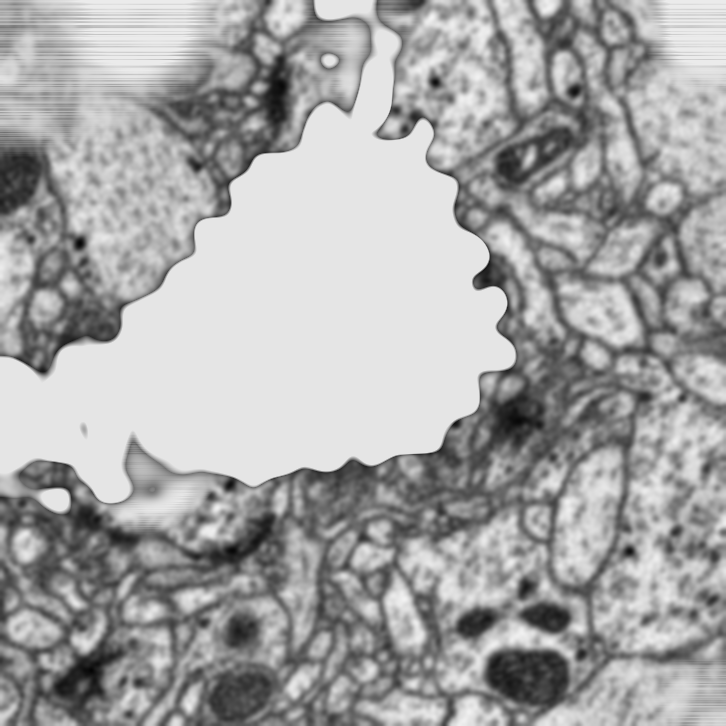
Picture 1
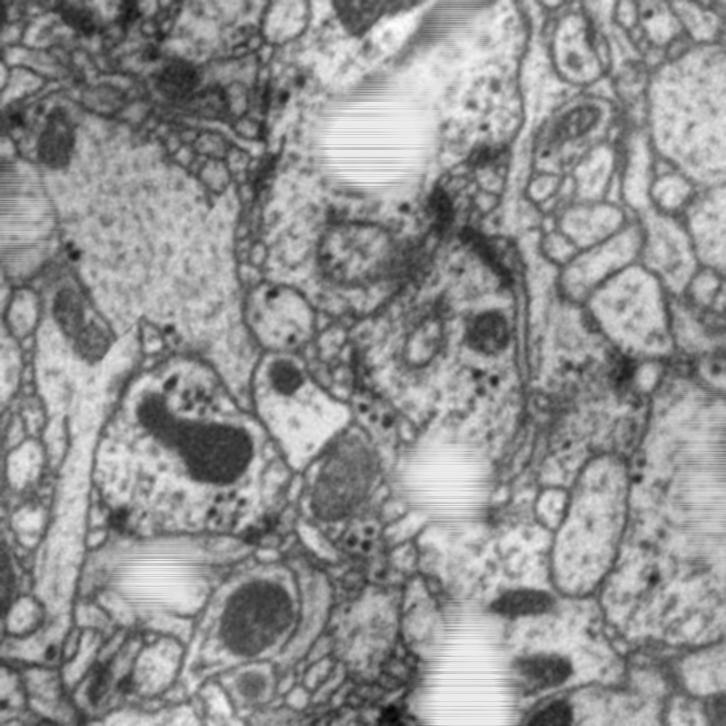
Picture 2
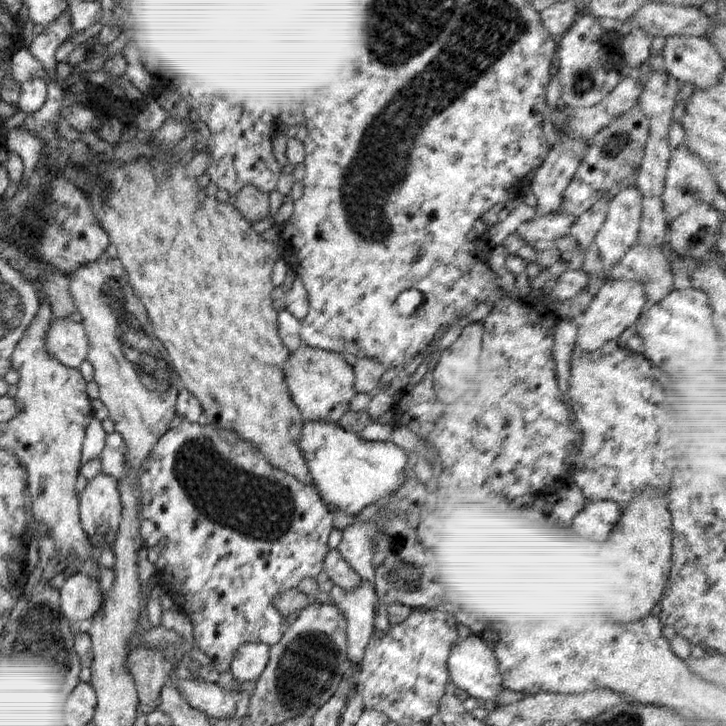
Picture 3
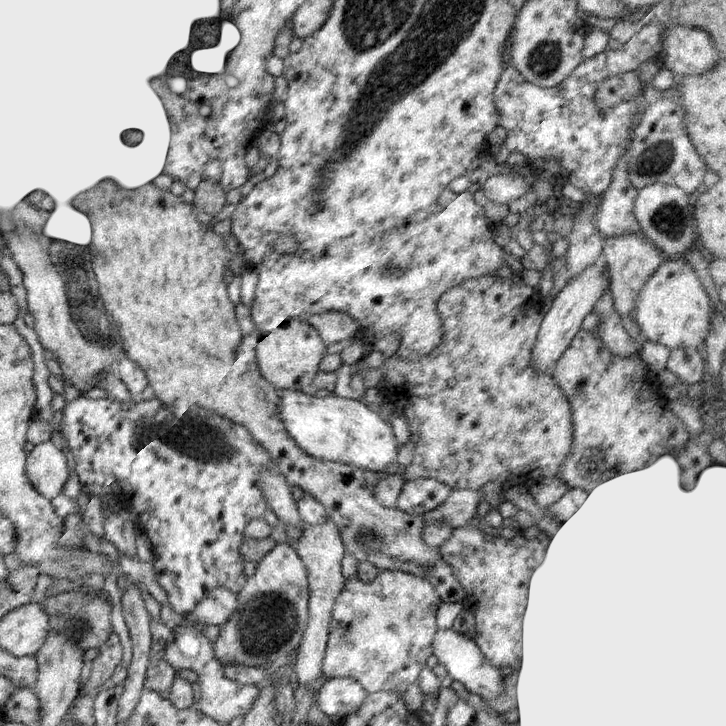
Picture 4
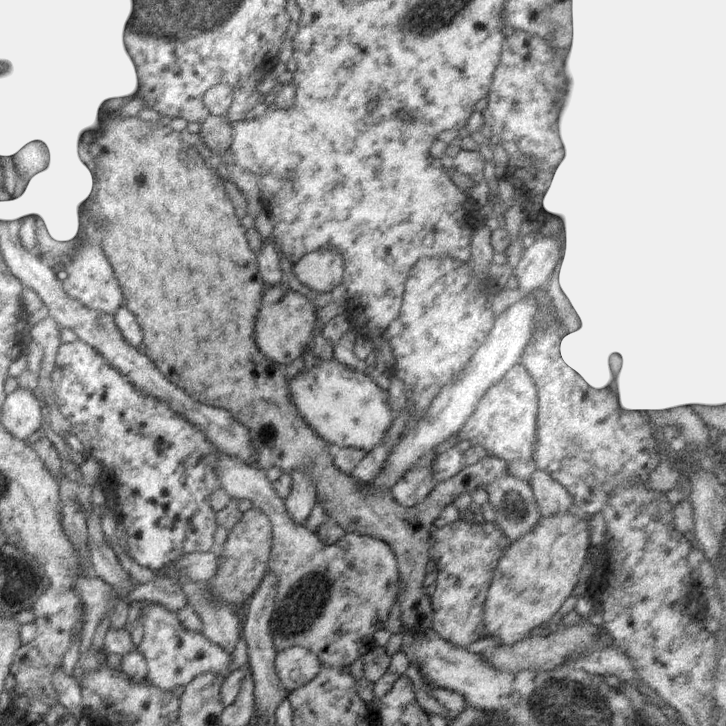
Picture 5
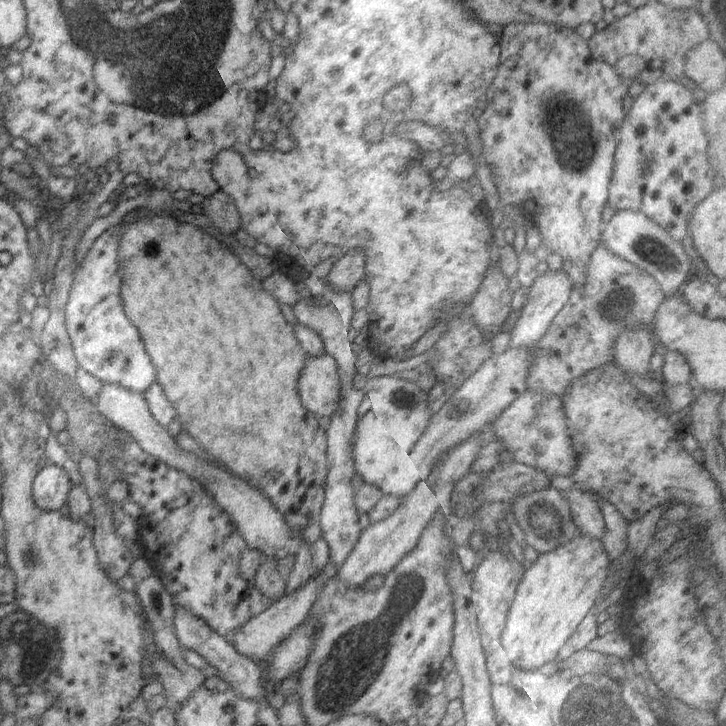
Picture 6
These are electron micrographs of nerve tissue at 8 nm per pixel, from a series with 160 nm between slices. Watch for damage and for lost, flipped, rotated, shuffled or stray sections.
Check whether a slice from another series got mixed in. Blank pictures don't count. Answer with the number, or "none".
none

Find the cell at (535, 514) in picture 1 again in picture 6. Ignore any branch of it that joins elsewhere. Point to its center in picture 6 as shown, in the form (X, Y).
(587, 515)

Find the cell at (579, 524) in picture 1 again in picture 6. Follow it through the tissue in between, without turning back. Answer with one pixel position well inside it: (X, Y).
(554, 596)

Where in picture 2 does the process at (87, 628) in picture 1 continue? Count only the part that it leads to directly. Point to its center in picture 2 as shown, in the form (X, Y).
(73, 672)

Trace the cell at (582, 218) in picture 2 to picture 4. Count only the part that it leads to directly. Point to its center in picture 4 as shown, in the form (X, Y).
(630, 259)

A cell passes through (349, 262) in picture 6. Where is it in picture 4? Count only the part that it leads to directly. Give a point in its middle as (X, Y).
(334, 327)

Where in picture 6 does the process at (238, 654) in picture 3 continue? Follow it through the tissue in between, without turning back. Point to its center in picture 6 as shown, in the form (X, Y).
(260, 634)

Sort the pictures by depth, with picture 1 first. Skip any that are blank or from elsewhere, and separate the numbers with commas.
1, 2, 3, 4, 5, 6

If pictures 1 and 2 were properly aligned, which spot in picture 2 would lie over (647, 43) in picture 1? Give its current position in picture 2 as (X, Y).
(657, 30)

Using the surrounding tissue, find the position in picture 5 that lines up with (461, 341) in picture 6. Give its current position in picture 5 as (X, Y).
(449, 329)

